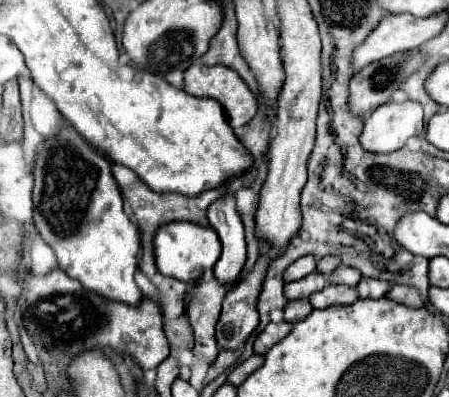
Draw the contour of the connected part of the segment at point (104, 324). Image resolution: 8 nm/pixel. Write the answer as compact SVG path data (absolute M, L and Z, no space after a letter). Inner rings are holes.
M60 267L46 275L38 275L24 269L22 293L16 299L16 307L24 311L26 319L34 321L34 335L48 351L56 351L66 357L76 357L90 349L110 347L118 355L134 359L142 369L156 369L170 353L168 341L162 329L162 307L152 297L142 297L134 307L104 299L94 291L84 291L76 279L70 279Z

